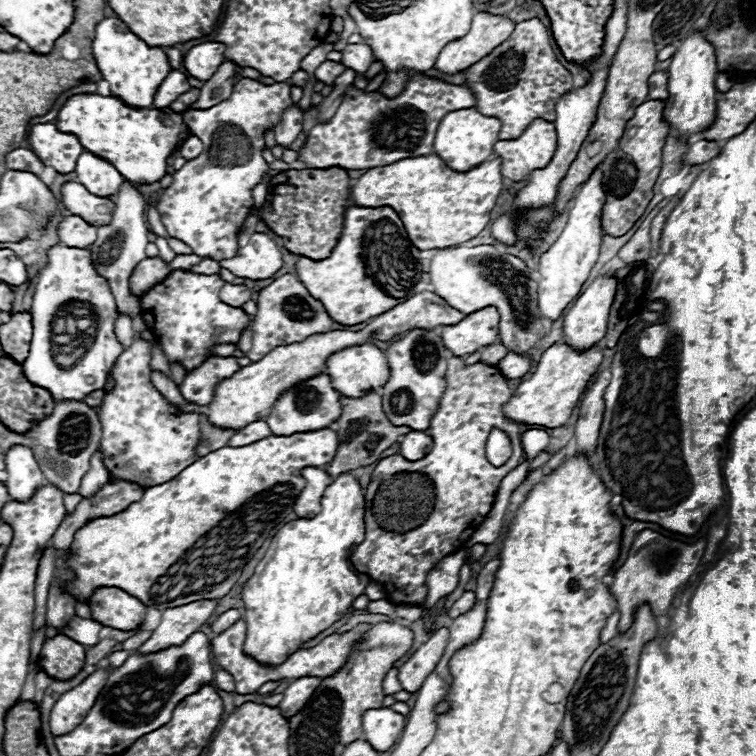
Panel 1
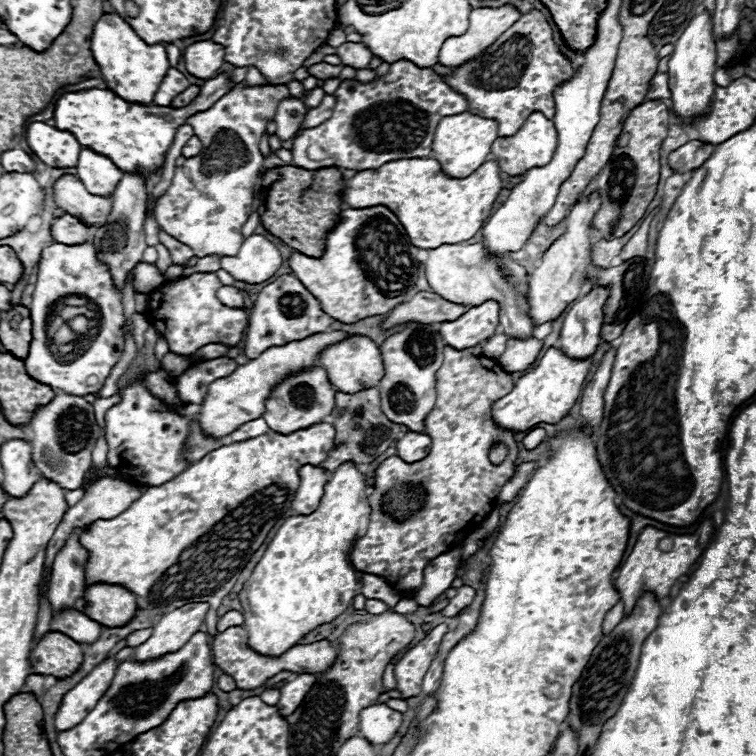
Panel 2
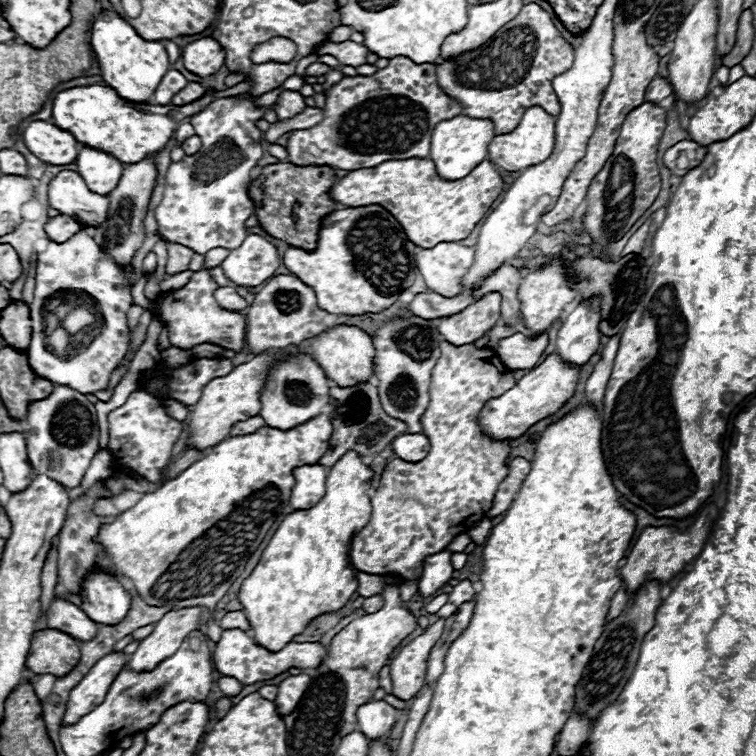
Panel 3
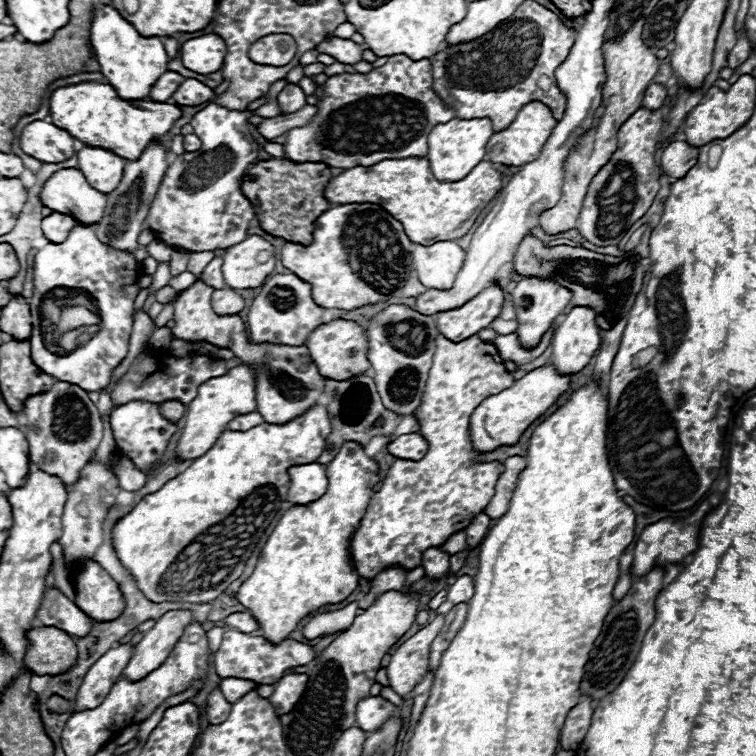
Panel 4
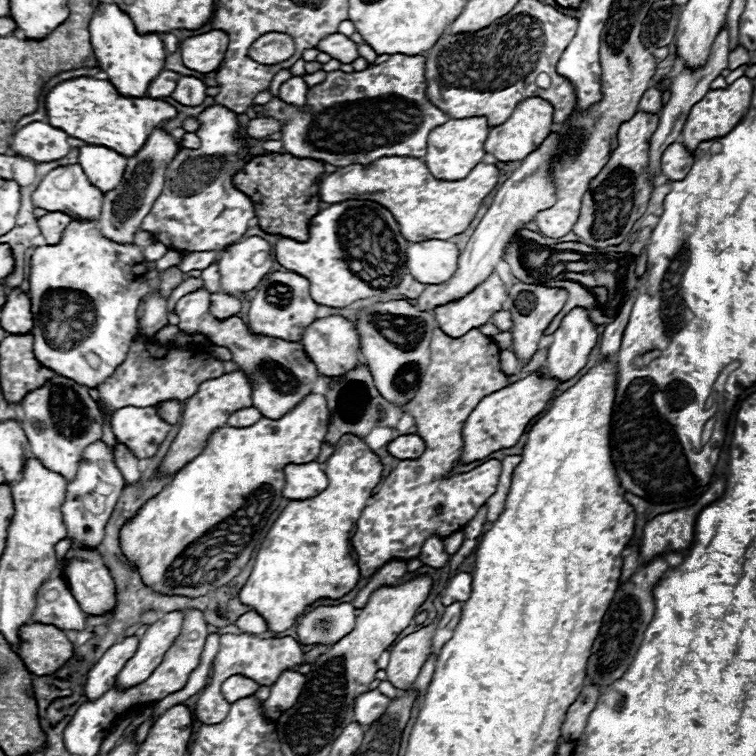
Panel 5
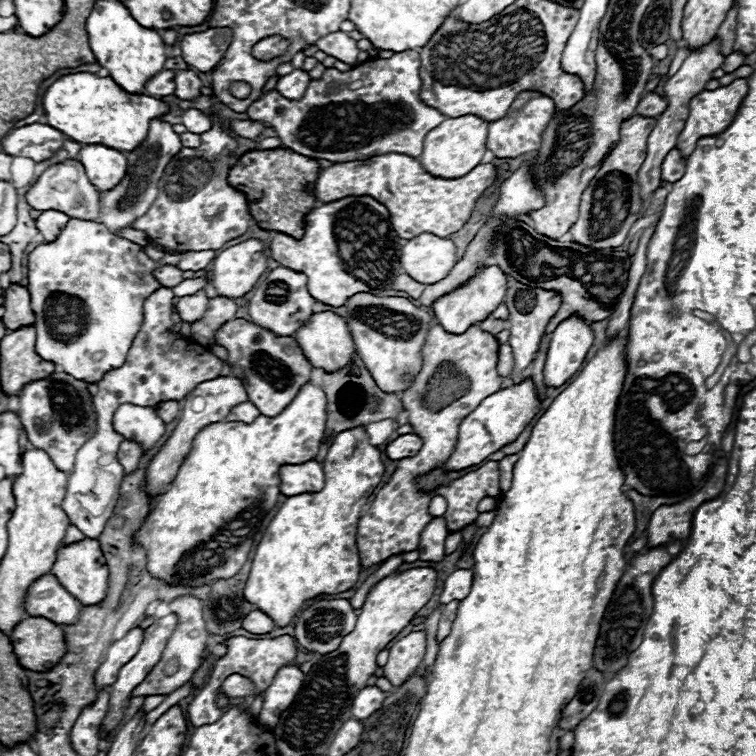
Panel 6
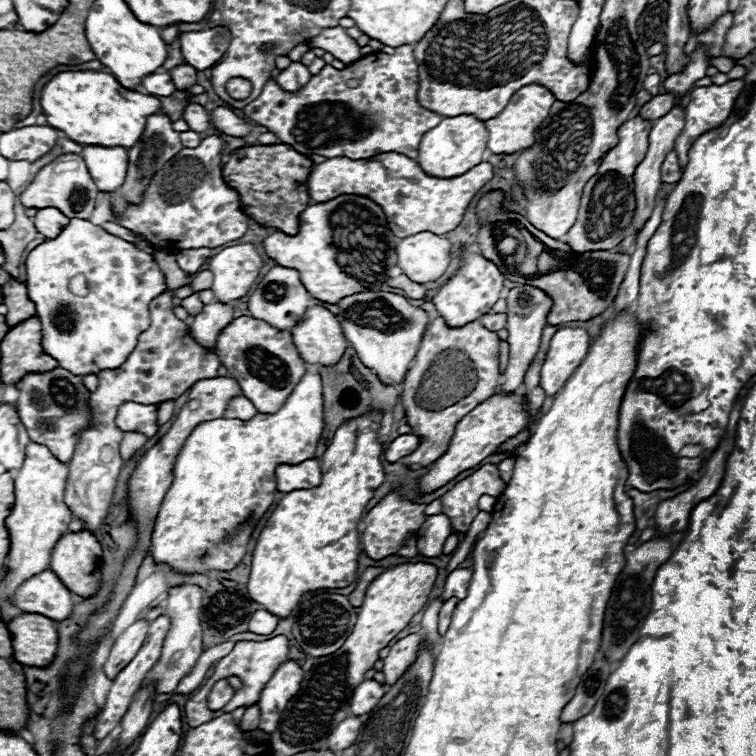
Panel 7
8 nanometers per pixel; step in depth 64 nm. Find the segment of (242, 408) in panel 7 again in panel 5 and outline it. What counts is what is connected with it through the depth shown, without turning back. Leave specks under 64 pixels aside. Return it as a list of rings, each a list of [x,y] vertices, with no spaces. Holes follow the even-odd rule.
[[[252,406],[252,408],[244,408],[244,410],[234,412],[234,414],[228,418],[228,426],[234,426],[234,428],[248,428],[248,426],[256,424],[260,418],[262,418],[262,414],[260,414],[254,406]]]

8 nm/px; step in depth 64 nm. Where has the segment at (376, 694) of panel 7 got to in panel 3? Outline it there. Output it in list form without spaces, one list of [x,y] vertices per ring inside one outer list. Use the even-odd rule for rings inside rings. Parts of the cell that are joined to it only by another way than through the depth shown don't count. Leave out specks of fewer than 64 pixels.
[[[384,700],[368,702],[368,704],[360,706],[360,710],[356,712],[360,732],[368,740],[386,738],[396,724],[396,714],[398,714],[398,710],[392,708],[390,704],[386,704]]]

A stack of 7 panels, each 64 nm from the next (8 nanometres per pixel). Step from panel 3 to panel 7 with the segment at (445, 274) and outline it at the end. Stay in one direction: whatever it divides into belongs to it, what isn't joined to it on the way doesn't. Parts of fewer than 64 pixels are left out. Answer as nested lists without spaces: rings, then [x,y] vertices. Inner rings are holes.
[[[420,232],[404,238],[396,246],[398,266],[402,272],[418,282],[434,282],[448,270],[452,262],[452,244],[444,236],[432,232]]]

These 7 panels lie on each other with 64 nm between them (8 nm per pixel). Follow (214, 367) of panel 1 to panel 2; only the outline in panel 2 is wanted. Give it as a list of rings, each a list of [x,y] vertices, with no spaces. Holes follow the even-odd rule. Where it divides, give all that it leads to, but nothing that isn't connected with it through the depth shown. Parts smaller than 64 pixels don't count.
[[[212,358],[192,364],[184,374],[174,380],[180,400],[184,404],[202,404],[206,400],[208,386],[214,380],[232,374],[236,368],[238,364],[232,358]]]

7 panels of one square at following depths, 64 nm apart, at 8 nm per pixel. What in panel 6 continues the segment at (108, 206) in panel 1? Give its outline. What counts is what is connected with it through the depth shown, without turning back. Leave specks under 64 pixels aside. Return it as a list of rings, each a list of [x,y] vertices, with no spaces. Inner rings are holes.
[[[66,160],[62,164],[50,166],[38,178],[38,182],[28,190],[26,200],[36,210],[60,210],[68,214],[70,218],[80,218],[80,220],[96,220],[98,210],[100,210],[100,192],[88,180],[86,170],[80,160]]]

